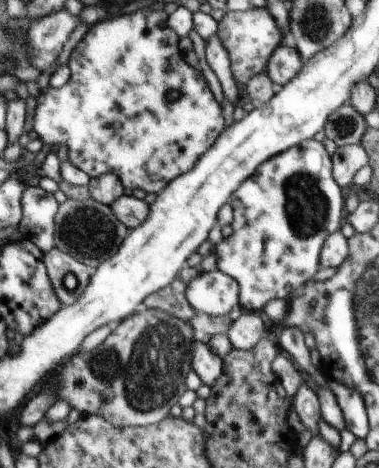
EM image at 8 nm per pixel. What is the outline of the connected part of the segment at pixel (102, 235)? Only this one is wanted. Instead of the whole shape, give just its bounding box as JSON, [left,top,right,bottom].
[54,196,130,271]

